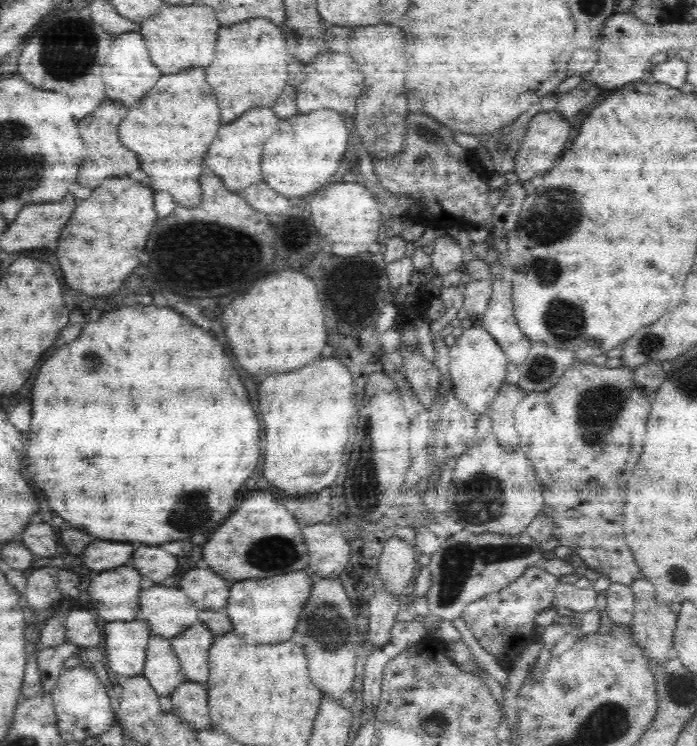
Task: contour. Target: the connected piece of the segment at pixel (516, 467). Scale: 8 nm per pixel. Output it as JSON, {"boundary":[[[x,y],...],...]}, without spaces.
{"boundary":[[[492,434],[468,448],[468,454],[458,460],[456,474],[451,474],[444,510],[468,532],[517,535],[543,512],[542,502],[542,486],[532,470],[532,462],[520,450],[506,452]]]}

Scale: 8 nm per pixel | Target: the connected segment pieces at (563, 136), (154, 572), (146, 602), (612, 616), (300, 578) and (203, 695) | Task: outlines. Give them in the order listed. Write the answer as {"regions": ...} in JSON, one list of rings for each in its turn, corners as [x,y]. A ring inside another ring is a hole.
{"regions":[[[[556,110],[534,116],[514,160],[518,182],[528,182],[549,171],[564,154],[570,130],[570,123]]],[[[140,546],[134,552],[134,568],[154,584],[164,582],[168,576],[172,576],[176,562],[176,556],[158,546]]],[[[152,586],[140,592],[138,618],[148,622],[151,635],[171,640],[199,622],[199,612],[196,604],[184,594],[184,590]]],[[[612,583],[606,590],[607,606],[609,620],[619,626],[632,626],[632,619],[636,602],[630,589],[630,585]]],[[[300,570],[284,576],[264,580],[244,580],[230,588],[228,605],[225,607],[233,625],[233,633],[243,642],[252,644],[276,644],[292,638],[300,612],[303,612],[312,593],[312,578]]],[[[184,681],[171,695],[176,715],[194,728],[206,728],[208,718],[208,689],[205,683]]]]}

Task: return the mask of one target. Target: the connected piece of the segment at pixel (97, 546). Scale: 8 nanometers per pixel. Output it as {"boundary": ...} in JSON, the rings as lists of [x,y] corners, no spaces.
{"boundary":[[[92,542],[84,552],[84,564],[96,572],[124,566],[132,558],[132,546],[120,542]]]}

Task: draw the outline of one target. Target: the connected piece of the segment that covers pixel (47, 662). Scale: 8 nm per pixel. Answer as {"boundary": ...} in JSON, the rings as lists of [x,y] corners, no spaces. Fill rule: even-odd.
{"boundary":[[[62,643],[57,647],[50,648],[39,647],[39,651],[36,652],[36,661],[40,667],[43,690],[50,692],[58,684],[58,679],[65,669],[66,660],[84,653],[84,650],[85,647],[72,643]]]}

